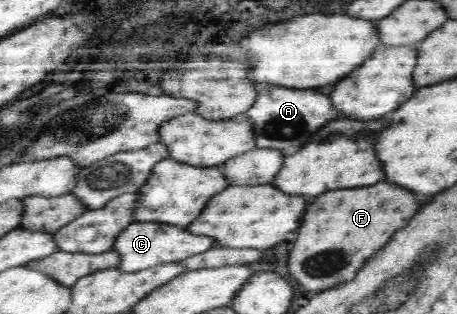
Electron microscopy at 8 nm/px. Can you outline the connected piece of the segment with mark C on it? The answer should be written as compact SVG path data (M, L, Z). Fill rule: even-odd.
M135 221L118 233L113 241L113 251L118 255L116 267L124 273L134 273L168 262L180 262L182 258L202 253L214 246L218 245L210 237L192 235L192 233L188 233L187 229L180 229L180 226L162 222Z

